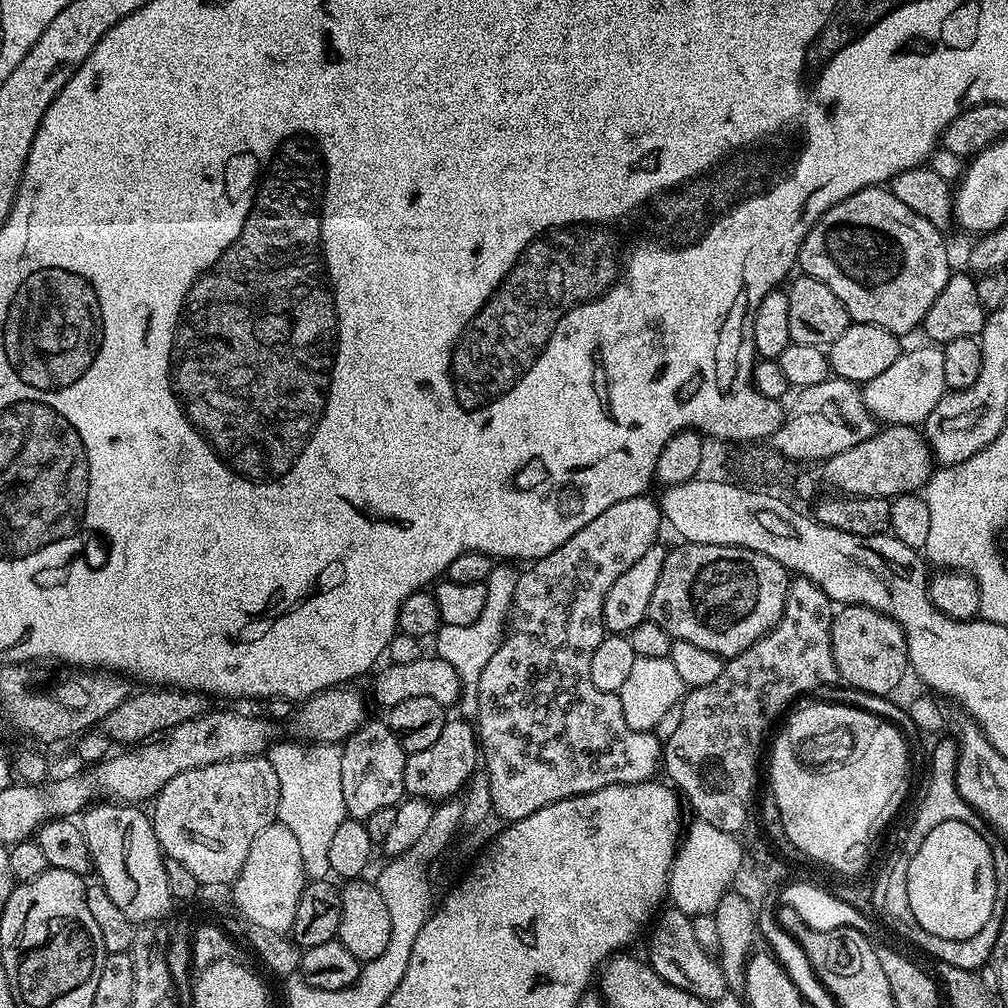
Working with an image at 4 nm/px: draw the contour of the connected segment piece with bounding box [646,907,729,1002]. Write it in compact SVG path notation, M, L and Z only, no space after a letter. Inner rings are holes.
M669 907L667 911L661 911L655 917L651 925L652 933L650 933L651 928L647 933L647 936L649 935L647 963L663 980L670 982L670 986L678 986L709 1002L722 999L724 992L729 991L729 987L724 972L720 969L719 959L715 955L704 952L702 946L698 946L694 938L691 916L673 907Z

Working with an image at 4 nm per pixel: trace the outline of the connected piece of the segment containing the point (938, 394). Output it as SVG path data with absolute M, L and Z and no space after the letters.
M927 346L928 348L916 348L913 352L901 351L899 358L890 365L885 372L878 374L878 378L870 378L868 384L863 385L862 395L866 410L875 416L881 425L891 426L894 424L923 425L924 420L938 406L938 402L946 394L946 374L942 367L944 349L940 346Z

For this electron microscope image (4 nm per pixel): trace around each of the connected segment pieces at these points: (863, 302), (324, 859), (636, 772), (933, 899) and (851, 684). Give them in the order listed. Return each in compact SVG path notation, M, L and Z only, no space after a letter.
M869 186L850 194L850 198L839 200L821 214L818 222L810 230L810 234L806 234L806 238L802 242L798 268L803 275L818 278L818 282L826 282L826 286L830 286L830 290L834 290L834 294L838 294L842 306L846 306L849 317L855 323L873 324L897 334L905 334L904 332L912 332L915 328L917 331L923 325L930 306L934 306L934 298L938 298L938 294L942 294L942 286L946 286L948 281L950 267L948 268L948 248L944 245L944 236L945 233L941 229L935 228L930 222L926 222L926 218L922 218L922 214L914 214L914 210L910 210L910 206L901 202L887 187Z
M281 739L273 743L266 752L270 766L278 774L280 801L276 815L279 823L284 824L298 838L302 846L302 866L312 878L324 878L328 870L328 838L330 823L328 816L339 817L344 812L342 798L342 754L339 743L313 743L312 748L303 748L300 744L291 744Z
M651 495L633 496L626 498L626 502L618 502L610 506L610 510L602 510L594 522L582 526L578 534L574 534L558 550L546 554L546 558L537 560L527 565L518 578L518 590L514 590L514 602L512 603L512 615L508 617L504 640L494 650L490 662L486 662L486 670L482 670L482 678L478 682L476 697L478 698L478 710L475 715L475 725L478 727L478 743L482 749L482 764L488 767L486 779L490 786L490 802L492 811L498 817L501 816L504 822L521 820L534 810L542 810L542 806L553 804L559 800L565 800L571 796L585 796L594 790L602 790L606 786L615 784L642 784L645 780L651 780L662 768L662 741L655 731L639 732L630 728L626 717L623 714L622 702L619 695L606 690L598 690L590 678L590 658L594 658L594 650L604 641L606 629L604 627L604 603L606 594L610 594L610 586L634 566L650 550L650 546L657 543L660 532L660 508L651 500Z
M961 820L938 822L922 838L906 875L908 911L918 926L932 928L940 936L972 936L988 920L988 908L992 908L992 860L988 860L988 848L976 836L974 826Z
M861 604L841 607L832 617L830 642L834 650L834 662L840 671L840 680L849 688L857 688L859 692L888 696L903 682L904 671L909 671L904 631L898 622L872 608Z

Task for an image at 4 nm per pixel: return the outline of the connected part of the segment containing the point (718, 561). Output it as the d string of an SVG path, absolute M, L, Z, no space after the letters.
M680 542L680 545L669 551L666 562L662 566L662 574L658 574L658 586L654 586L654 595L650 598L648 619L653 620L662 630L666 630L673 640L694 642L694 646L702 646L702 650L710 650L715 656L731 658L746 650L756 640L761 640L771 628L782 618L782 610L788 593L789 573L774 558L766 558L766 554L758 554L754 550L735 548L734 546L706 546L705 544L690 544Z

